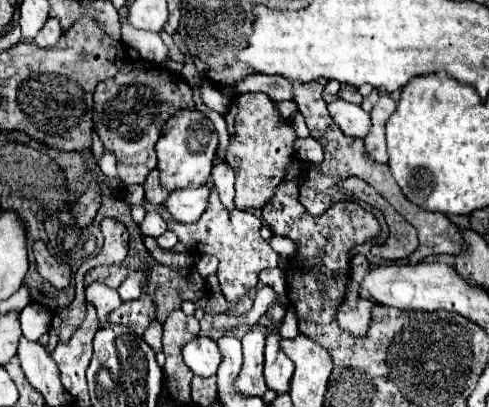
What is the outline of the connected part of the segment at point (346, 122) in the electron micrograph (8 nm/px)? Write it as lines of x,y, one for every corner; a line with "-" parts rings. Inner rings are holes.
340,98
328,104
328,112
332,116
332,120
336,122
336,126
352,138
364,138
372,124
370,124
370,114
364,112
358,104
350,104
344,102

